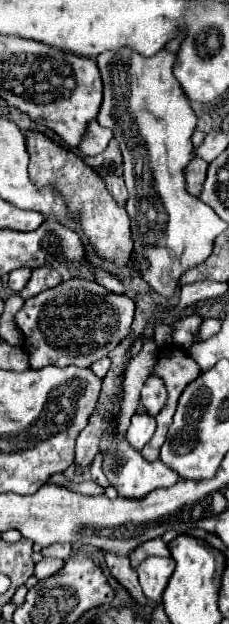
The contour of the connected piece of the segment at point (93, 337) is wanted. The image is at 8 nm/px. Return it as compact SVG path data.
M70 278L24 302L16 314L16 324L24 334L24 348L34 370L44 366L82 366L104 358L122 338L128 336L134 320L134 302L124 294L114 294L94 280Z

